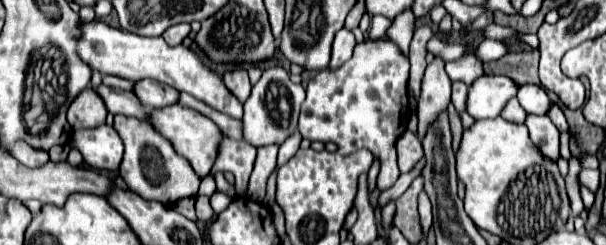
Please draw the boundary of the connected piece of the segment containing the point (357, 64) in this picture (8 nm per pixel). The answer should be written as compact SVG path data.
M364 40L356 46L354 56L344 62L344 66L336 70L320 70L306 88L306 100L302 104L300 112L300 124L298 132L302 138L308 138L310 142L334 142L338 146L340 154L352 154L358 148L366 148L372 152L372 156L380 162L380 172L376 186L378 190L390 188L398 176L398 162L396 162L396 140L404 134L407 129L407 122L410 116L408 80L410 63L409 59L400 52L400 48L392 40Z

